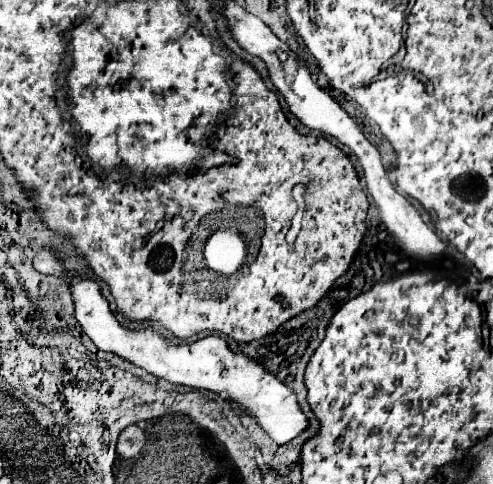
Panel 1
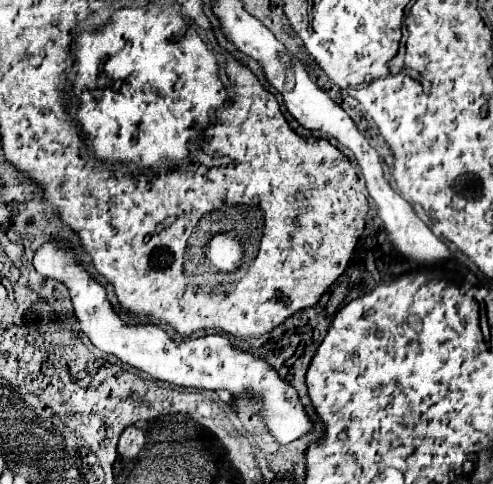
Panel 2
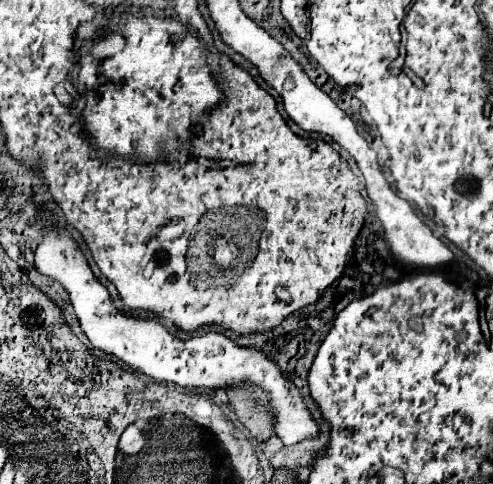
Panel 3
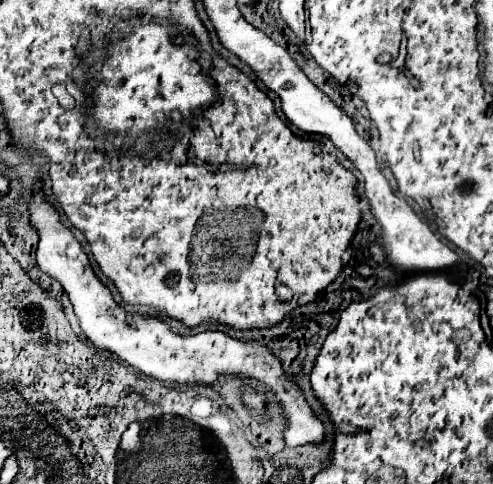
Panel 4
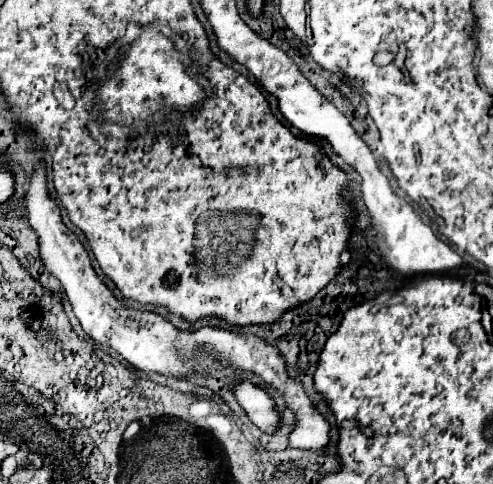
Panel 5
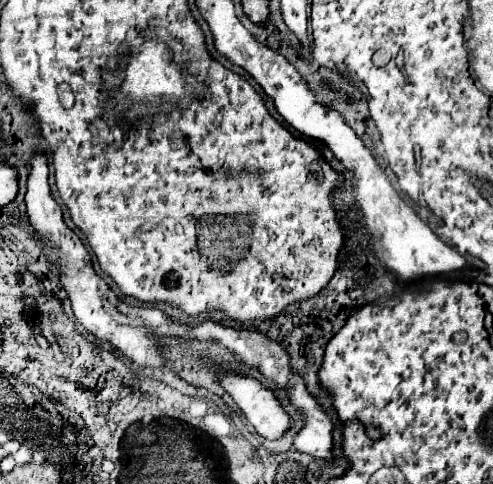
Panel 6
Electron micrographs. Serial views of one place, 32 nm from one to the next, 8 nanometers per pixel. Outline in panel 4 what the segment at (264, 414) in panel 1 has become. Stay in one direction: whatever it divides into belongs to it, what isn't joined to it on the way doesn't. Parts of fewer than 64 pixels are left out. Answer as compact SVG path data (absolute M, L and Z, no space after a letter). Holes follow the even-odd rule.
M36 192L30 204L30 212L32 212L32 224L38 228L38 234L40 234L40 244L36 250L36 264L44 274L52 276L54 280L62 284L62 288L70 296L74 314L78 316L84 334L96 348L104 348L116 354L126 364L162 382L210 386L210 380L214 382L214 380L220 380L222 376L254 378L278 398L278 404L286 416L286 424L282 430L286 446L320 442L324 438L322 422L312 414L302 390L284 376L280 362L268 352L268 348L256 342L240 342L236 338L230 338L224 332L212 332L212 330L200 332L194 336L178 336L164 322L152 316L126 314L114 302L114 298L110 296L110 290L96 278L88 262L88 256L82 252L80 242L72 236L68 228L60 224L58 212L48 202L40 200Z

